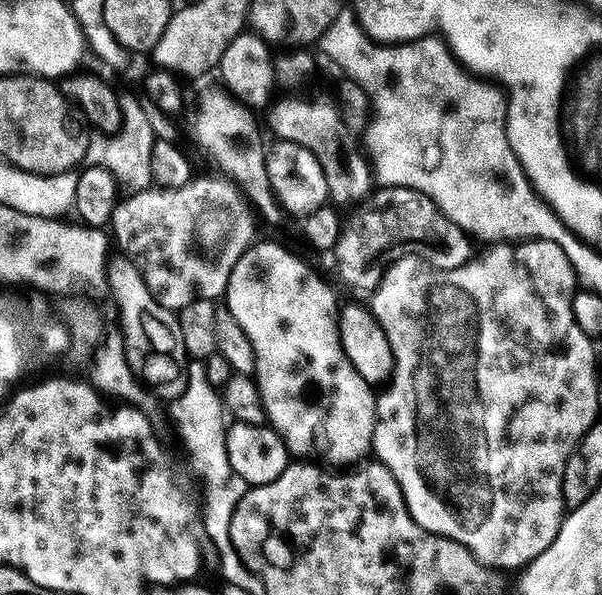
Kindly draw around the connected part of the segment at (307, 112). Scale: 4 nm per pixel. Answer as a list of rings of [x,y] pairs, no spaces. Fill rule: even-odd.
[[[330,100],[327,101],[279,101],[270,106],[266,114],[274,135],[281,141],[292,141],[305,147],[321,163],[321,171],[327,180],[327,196],[336,206],[350,206],[368,196],[373,189],[373,175],[370,166],[362,156],[343,158],[343,137],[345,130],[339,110]]]

